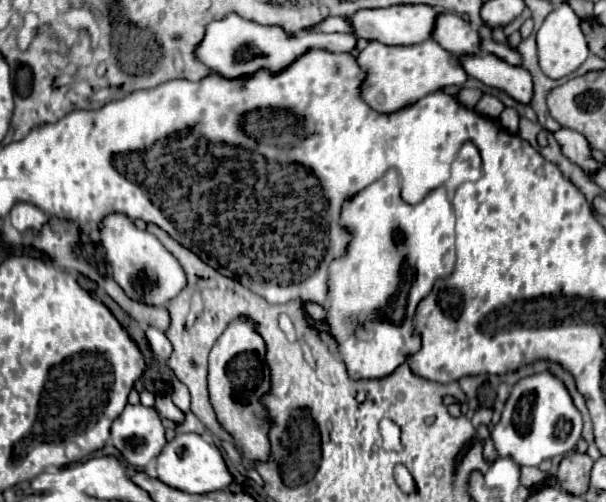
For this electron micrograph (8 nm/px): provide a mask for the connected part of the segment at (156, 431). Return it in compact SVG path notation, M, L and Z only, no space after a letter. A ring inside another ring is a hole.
M128 404L112 422L110 442L120 450L122 458L132 466L146 466L158 456L166 444L162 418L156 408Z

